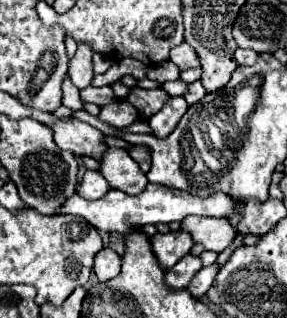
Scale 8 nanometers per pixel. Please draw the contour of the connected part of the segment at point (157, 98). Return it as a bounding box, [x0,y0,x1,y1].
[126,87,170,121]

